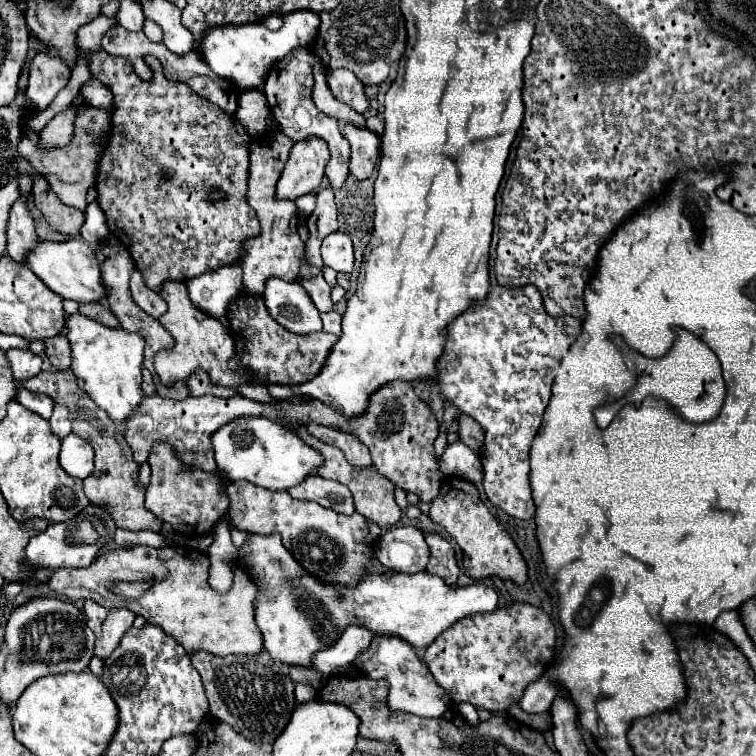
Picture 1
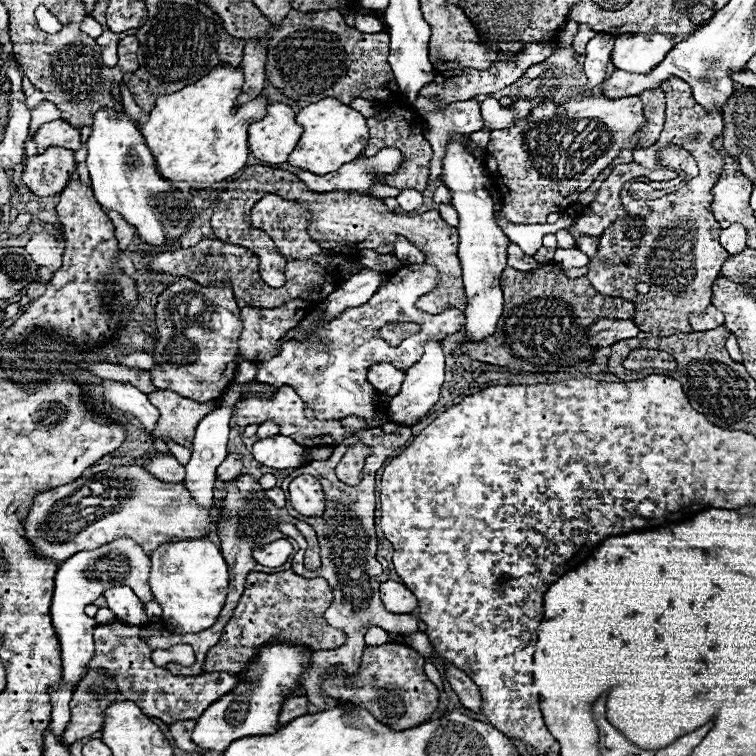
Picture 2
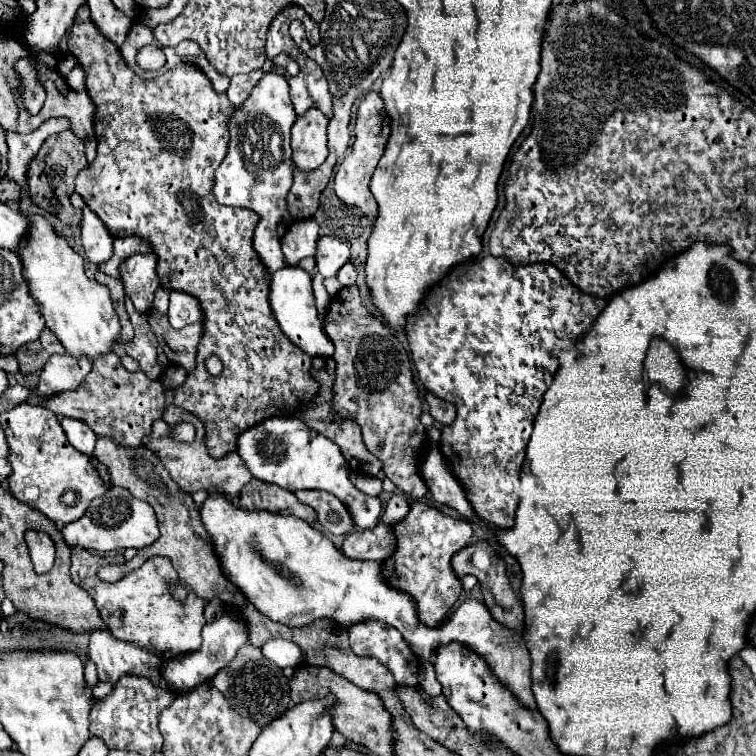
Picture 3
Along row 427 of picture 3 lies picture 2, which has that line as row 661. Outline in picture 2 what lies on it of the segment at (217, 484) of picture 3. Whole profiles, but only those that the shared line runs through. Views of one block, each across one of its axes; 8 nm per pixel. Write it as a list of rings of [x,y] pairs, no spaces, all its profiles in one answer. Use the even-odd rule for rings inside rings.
[[[240,474],[238,478],[230,480],[230,482],[224,482],[224,498],[220,500],[220,510],[222,510],[222,518],[218,522],[218,538],[220,538],[220,550],[224,554],[224,560],[228,562],[228,574],[230,574],[230,580],[228,580],[228,596],[226,596],[226,602],[224,602],[224,608],[218,616],[218,620],[214,622],[212,628],[208,630],[202,630],[198,634],[184,634],[184,638],[180,638],[180,634],[170,634],[166,630],[152,630],[148,632],[146,628],[142,628],[142,638],[148,642],[148,646],[152,650],[160,648],[160,650],[168,650],[176,644],[188,644],[194,648],[194,654],[196,654],[196,662],[192,666],[180,666],[176,662],[168,662],[166,668],[172,672],[172,674],[202,674],[202,664],[204,664],[204,658],[206,658],[206,652],[218,642],[220,634],[222,634],[222,628],[226,626],[228,618],[232,616],[232,610],[236,608],[240,596],[242,596],[242,590],[244,590],[244,584],[246,584],[246,576],[250,572],[254,572],[254,568],[264,568],[260,566],[254,558],[252,558],[252,550],[256,546],[262,546],[262,544],[268,544],[268,542],[274,542],[274,528],[278,526],[278,522],[290,522],[294,524],[304,536],[306,536],[306,542],[308,542],[308,548],[306,548],[306,556],[304,556],[304,566],[314,570],[320,566],[320,558],[318,558],[318,538],[312,530],[310,524],[302,522],[302,520],[296,520],[292,518],[286,508],[278,508],[278,506],[272,506],[272,500],[266,496],[266,492],[260,488],[258,480],[254,476],[248,476],[248,474]]]

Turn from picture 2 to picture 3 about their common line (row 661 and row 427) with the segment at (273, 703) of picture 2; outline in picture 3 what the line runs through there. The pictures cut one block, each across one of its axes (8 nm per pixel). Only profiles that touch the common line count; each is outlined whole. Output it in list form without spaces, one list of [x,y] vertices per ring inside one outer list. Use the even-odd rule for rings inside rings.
[[[300,418],[264,420],[264,422],[252,426],[250,430],[246,430],[238,438],[236,450],[240,452],[240,458],[246,462],[248,470],[252,472],[254,478],[276,484],[290,492],[296,492],[302,488],[328,490],[330,494],[338,496],[346,504],[348,512],[354,518],[356,528],[360,528],[360,530],[374,528],[380,522],[380,514],[382,514],[380,498],[360,492],[348,480],[348,464],[346,464],[340,448],[326,436],[308,428]]]

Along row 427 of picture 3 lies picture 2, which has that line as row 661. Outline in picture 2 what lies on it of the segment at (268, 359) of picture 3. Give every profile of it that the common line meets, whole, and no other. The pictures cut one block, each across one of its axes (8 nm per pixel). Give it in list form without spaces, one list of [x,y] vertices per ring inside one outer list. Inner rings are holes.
[[[282,570],[276,574],[252,572],[218,644],[206,654],[206,662],[202,666],[204,672],[240,674],[252,662],[258,650],[270,642],[300,644],[312,650],[340,648],[344,644],[344,632],[328,626],[324,618],[324,610],[332,600],[330,594],[332,590],[324,578],[302,578],[292,570]]]

